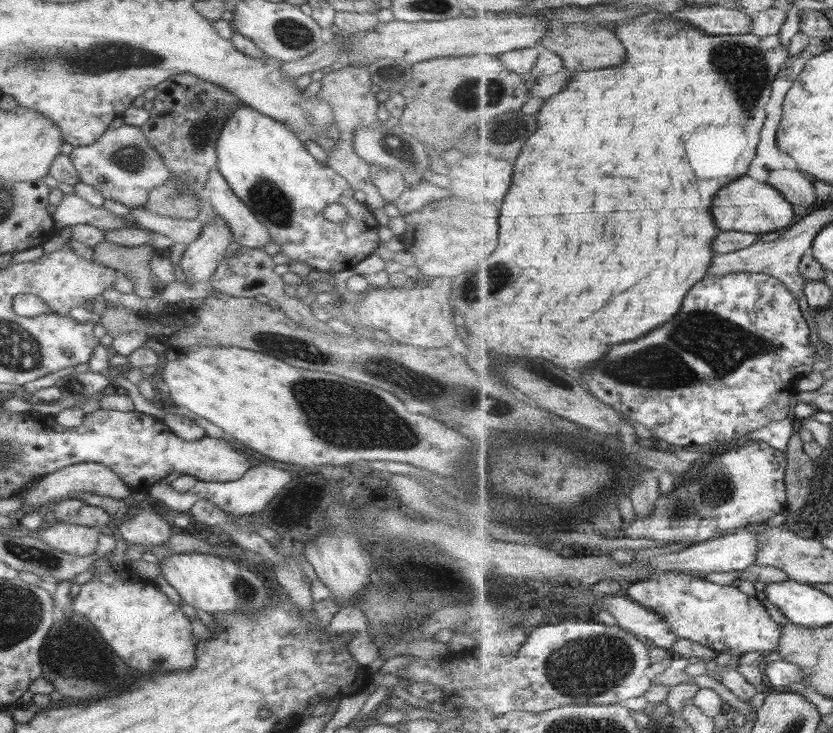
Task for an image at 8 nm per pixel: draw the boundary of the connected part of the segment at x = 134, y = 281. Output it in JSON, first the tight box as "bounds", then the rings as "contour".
{"bounds":[92,239,157,300],"contour":[[[103,239],[92,247],[93,258],[96,266],[103,265],[123,272],[131,281],[132,294],[146,300],[157,295],[153,288],[153,280],[146,264],[155,253],[155,248],[150,245],[122,247],[114,245]]]}

